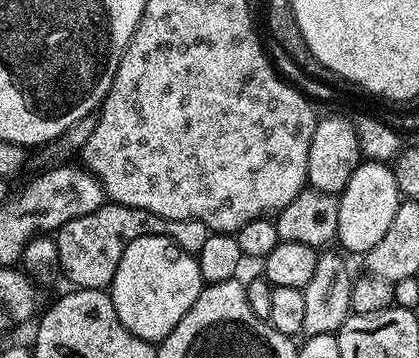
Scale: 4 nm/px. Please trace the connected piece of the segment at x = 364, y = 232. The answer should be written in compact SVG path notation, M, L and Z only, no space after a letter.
M362 162L354 170L354 174L350 174L350 182L344 187L344 191L339 193L339 197L336 231L336 240L341 244L339 247L345 253L363 254L374 250L374 246L382 242L386 230L390 230L390 222L394 222L394 214L398 214L402 203L400 187L391 167L388 164Z

